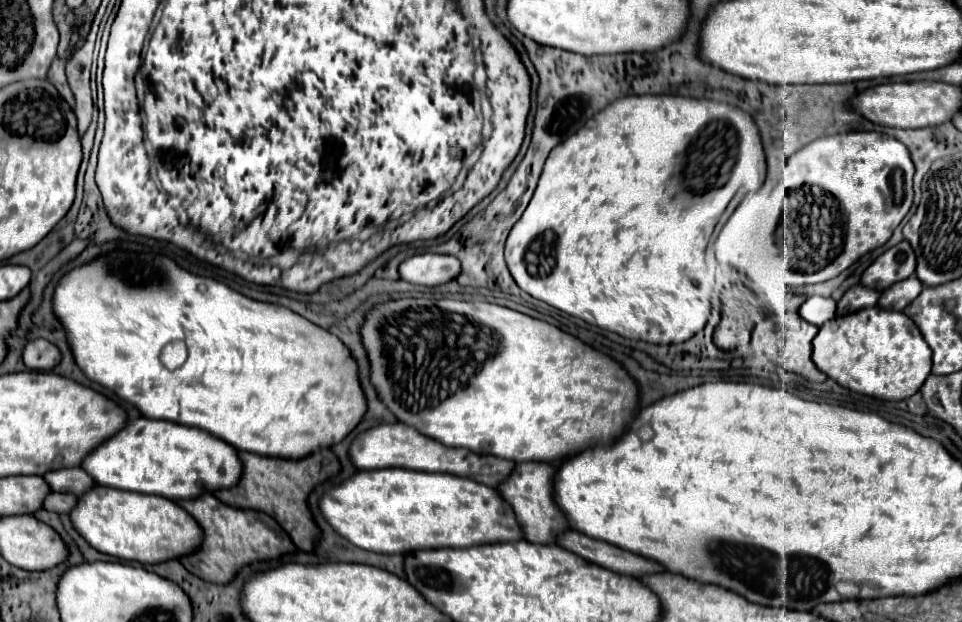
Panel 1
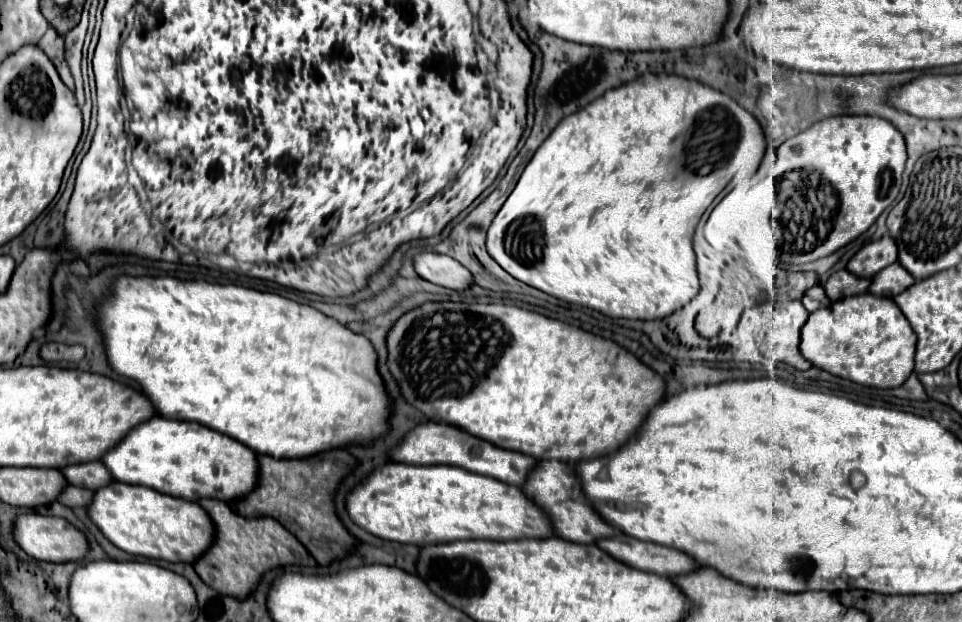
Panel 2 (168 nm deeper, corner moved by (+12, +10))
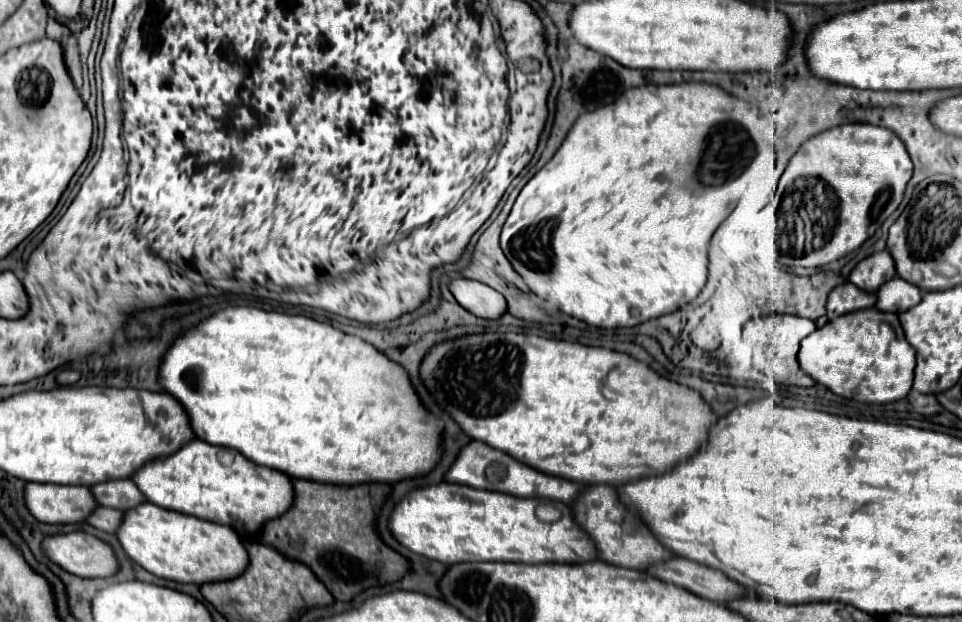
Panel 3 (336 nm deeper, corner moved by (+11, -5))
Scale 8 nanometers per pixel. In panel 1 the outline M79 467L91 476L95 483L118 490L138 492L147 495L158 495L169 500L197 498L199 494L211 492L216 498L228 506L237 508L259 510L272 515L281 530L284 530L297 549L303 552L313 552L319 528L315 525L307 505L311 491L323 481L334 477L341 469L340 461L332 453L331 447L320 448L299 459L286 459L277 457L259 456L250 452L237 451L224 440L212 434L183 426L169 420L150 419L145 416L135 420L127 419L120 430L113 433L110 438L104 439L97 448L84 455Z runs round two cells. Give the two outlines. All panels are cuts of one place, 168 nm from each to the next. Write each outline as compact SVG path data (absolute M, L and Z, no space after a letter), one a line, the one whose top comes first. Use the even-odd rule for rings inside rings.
M145 416L127 419L113 436L88 451L79 467L101 486L175 501L230 488L237 484L242 472L236 448L224 440L200 428Z
M331 447L320 448L299 459L266 457L241 451L237 453L242 464L240 479L230 488L216 490L216 498L228 506L259 510L272 515L297 549L312 553L317 543L319 528L311 518L307 499L319 483L334 477L341 469L340 461L332 453Z

